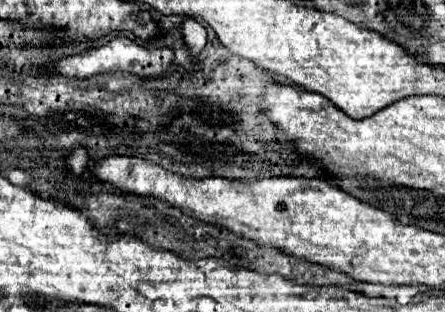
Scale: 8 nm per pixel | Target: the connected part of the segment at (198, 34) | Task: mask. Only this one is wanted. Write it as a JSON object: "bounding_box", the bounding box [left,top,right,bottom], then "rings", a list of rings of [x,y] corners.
{"bounding_box":[181,19,207,55],"rings":[[[187,19],[183,25],[181,25],[181,31],[183,31],[183,37],[185,37],[185,43],[189,45],[191,49],[191,55],[197,55],[205,43],[207,43],[207,31],[205,27],[201,27],[197,21],[193,19]]]}

